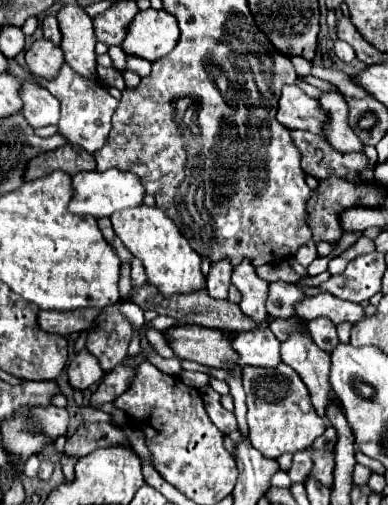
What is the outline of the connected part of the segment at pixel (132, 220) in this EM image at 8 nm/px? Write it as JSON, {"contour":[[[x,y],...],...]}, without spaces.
{"contour":[[[137,206],[131,210],[121,210],[111,216],[111,224],[115,234],[121,238],[125,248],[143,262],[147,282],[163,296],[175,296],[175,294],[191,294],[201,288],[205,288],[205,276],[201,272],[201,256],[187,244],[187,240],[181,236],[179,228],[173,224],[171,218],[163,214],[157,206]]]}

